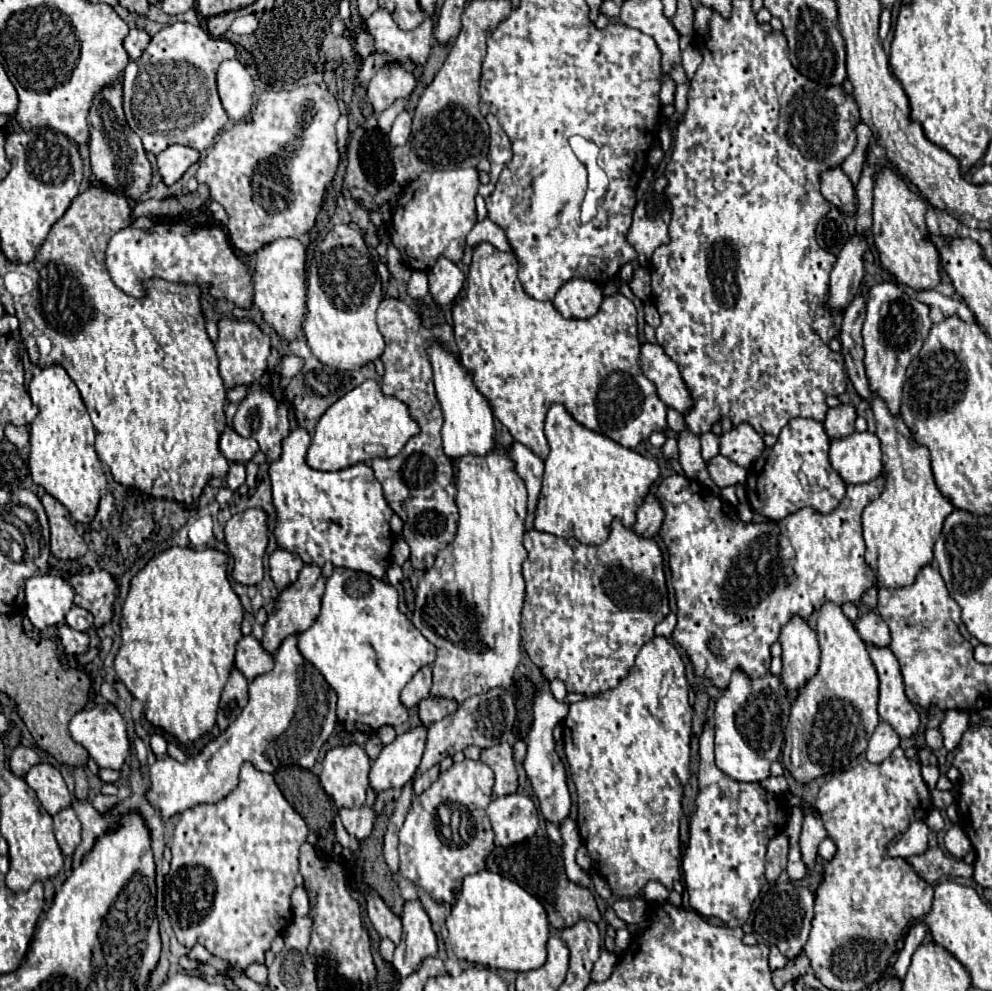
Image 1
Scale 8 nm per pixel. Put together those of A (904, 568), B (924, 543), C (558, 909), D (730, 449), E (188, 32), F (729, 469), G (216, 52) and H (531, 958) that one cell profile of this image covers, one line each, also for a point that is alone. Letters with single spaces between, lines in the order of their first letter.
A B
C
D
E G
F
H

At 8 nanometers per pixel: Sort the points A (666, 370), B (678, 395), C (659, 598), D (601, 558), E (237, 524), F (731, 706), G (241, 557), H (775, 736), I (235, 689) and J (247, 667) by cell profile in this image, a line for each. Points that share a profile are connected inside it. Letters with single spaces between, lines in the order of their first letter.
A B
C D
E G
F H
I
J

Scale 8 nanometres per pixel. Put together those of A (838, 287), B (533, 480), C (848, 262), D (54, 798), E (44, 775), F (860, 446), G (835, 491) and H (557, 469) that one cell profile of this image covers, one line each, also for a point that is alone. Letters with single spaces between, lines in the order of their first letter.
A C
B
D E
F
G
H

